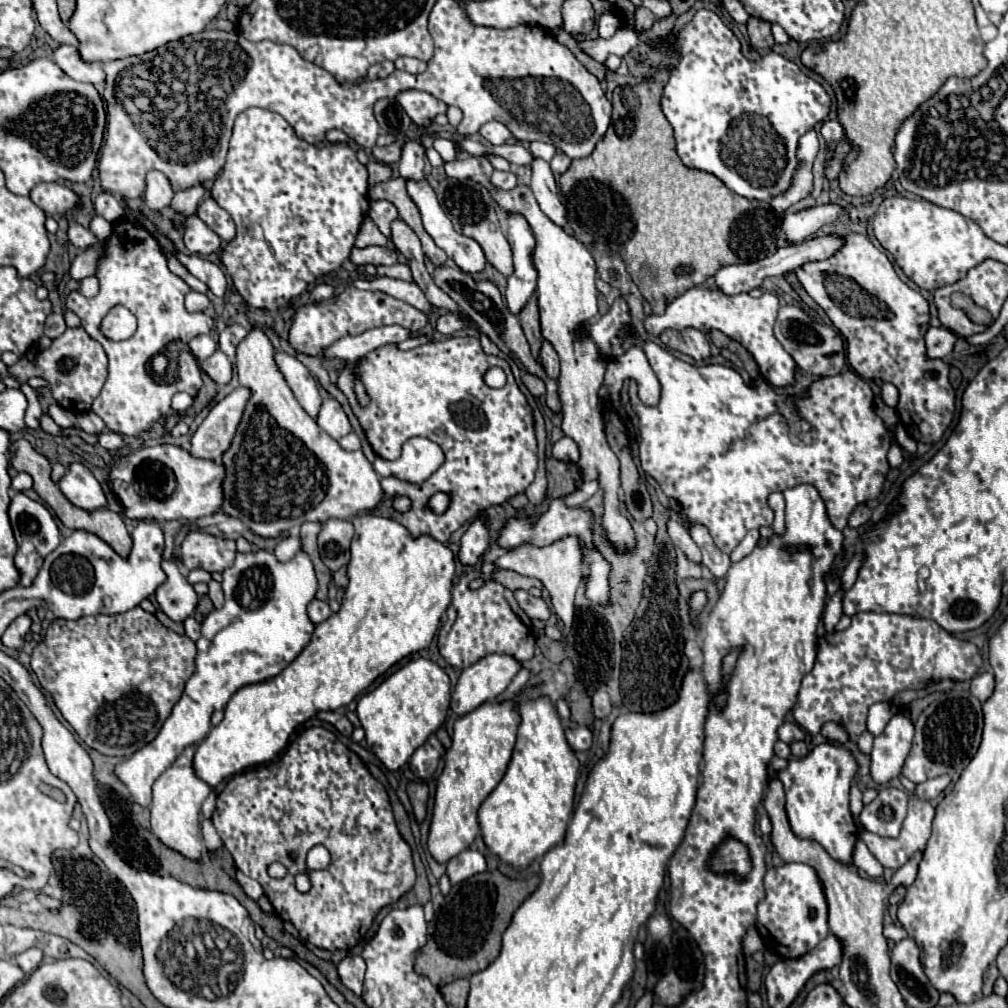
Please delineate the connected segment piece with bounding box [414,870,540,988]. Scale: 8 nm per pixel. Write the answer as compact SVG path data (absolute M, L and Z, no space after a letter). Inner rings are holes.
M498 870L474 874L472 878L454 884L430 926L432 932L428 934L426 946L416 954L414 970L430 978L430 982L440 988L458 978L470 978L472 974L488 968L500 954L502 934L508 928L516 908L536 890L538 884L540 878L534 874L522 880L520 892L520 882L510 880Z

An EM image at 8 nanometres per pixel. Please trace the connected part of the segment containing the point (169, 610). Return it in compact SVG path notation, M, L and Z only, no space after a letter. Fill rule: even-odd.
M164 560L162 570L166 572L168 580L156 590L156 600L170 620L182 622L194 612L198 596L172 560Z

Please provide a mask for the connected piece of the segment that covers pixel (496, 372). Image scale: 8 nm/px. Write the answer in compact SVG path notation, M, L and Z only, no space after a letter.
M492 367L490 368L490 372L486 372L484 380L486 380L486 384L490 388L502 388L506 384L506 374L500 368Z

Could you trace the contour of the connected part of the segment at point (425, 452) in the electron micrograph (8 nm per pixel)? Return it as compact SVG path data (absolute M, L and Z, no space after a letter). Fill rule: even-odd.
M410 438L402 446L402 456L398 460L390 462L378 456L374 462L374 470L382 478L396 476L398 480L410 484L422 484L424 462L440 462L440 446L436 442L430 442L428 438Z

